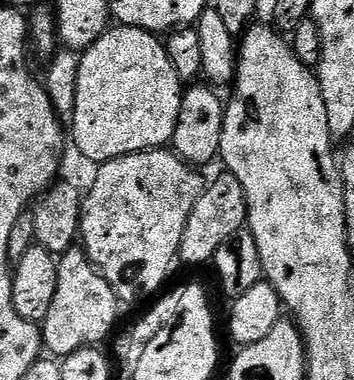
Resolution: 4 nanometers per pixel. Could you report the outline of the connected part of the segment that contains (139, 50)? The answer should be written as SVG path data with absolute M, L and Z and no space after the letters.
M117 25L105 30L94 45L79 55L77 102L70 121L70 142L88 162L103 164L127 154L169 145L174 136L182 95L182 79L174 72L165 43L148 30Z

